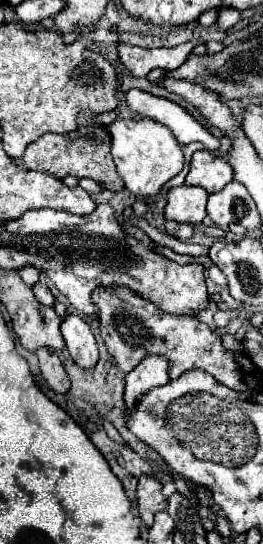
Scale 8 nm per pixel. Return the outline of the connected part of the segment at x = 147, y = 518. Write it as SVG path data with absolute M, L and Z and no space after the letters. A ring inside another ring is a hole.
M143 475L143 479L139 479L137 503L139 503L139 515L147 527L153 525L155 513L167 509L167 499L163 497L161 489L163 489L161 481L151 475Z

